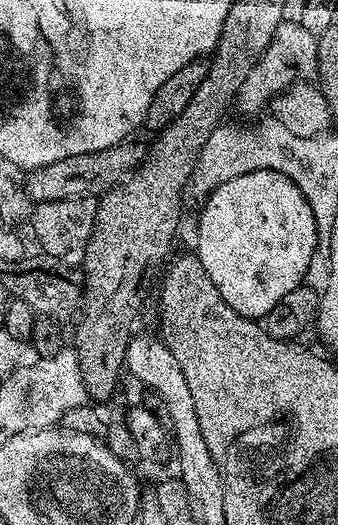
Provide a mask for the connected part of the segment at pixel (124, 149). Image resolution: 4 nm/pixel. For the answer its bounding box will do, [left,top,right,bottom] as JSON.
[24,143,148,202]

